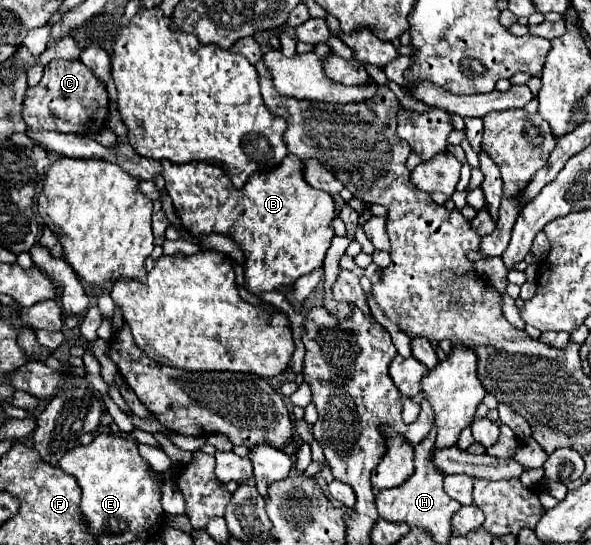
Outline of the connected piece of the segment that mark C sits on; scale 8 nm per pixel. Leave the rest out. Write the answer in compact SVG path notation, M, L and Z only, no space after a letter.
M52 60L44 68L40 84L26 90L22 118L34 130L94 134L106 124L108 92L80 60Z

